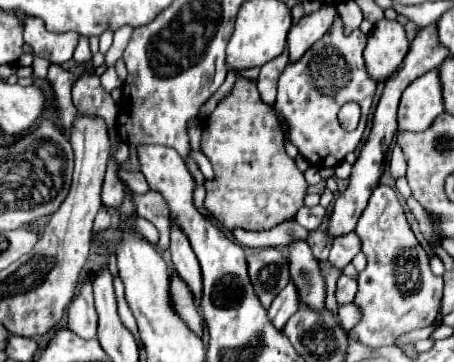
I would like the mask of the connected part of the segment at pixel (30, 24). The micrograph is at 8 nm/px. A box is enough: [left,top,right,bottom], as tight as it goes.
[25,17,79,63]

